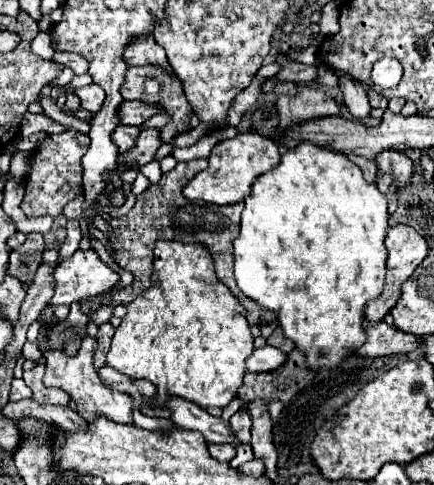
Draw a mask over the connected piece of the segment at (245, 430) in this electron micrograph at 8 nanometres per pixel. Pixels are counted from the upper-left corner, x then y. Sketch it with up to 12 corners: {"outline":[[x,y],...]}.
{"outline":[[247,410],[231,416],[233,436],[247,444],[251,440],[251,420]]}

